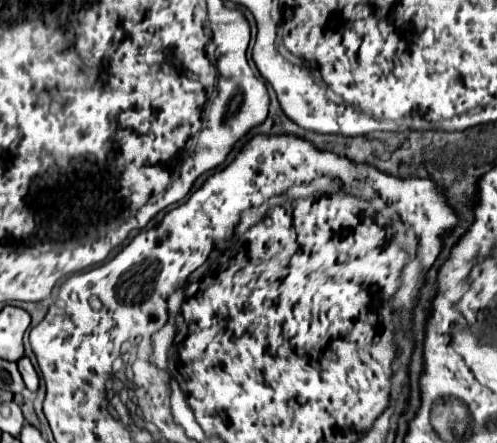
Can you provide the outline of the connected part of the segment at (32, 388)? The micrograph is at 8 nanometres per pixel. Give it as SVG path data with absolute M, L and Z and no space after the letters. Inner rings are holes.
M23 356L23 358L17 362L17 366L19 366L19 372L21 372L23 380L25 380L27 390L29 390L29 392L37 392L37 388L39 388L39 376L37 376L31 360L29 360L27 356Z

